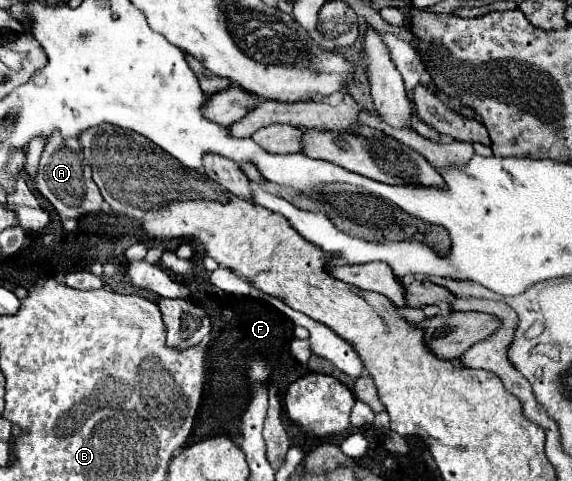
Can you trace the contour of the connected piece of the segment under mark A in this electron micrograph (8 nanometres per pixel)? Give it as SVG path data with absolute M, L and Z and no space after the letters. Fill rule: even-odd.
M53 134L43 150L35 186L53 204L53 208L57 210L57 214L63 220L99 212L99 208L103 204L103 196L91 178L91 166L87 164L87 160L83 156L79 140L69 138L67 142L63 142L63 138L59 138L59 134Z

